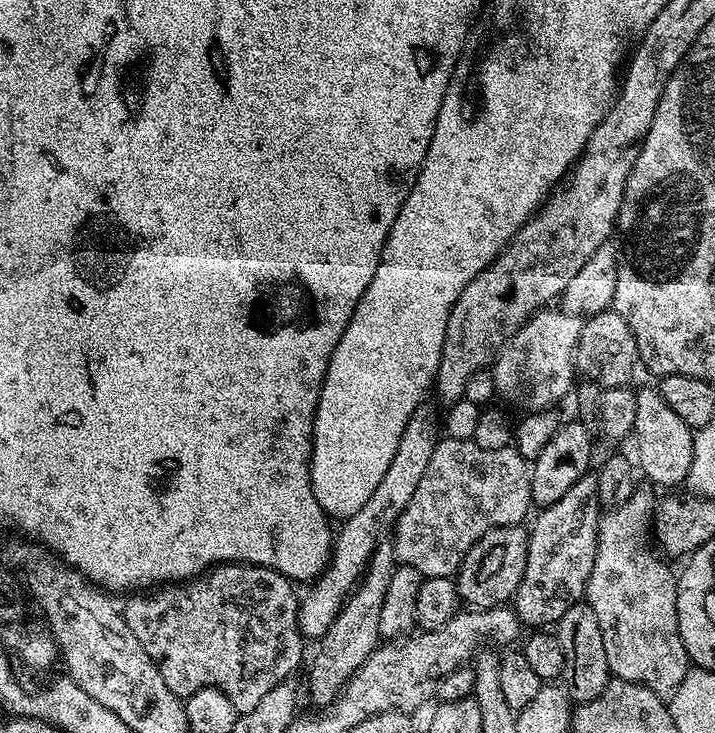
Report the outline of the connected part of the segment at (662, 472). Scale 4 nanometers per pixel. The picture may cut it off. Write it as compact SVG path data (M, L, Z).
M655 387L636 392L637 421L633 432L638 448L636 457L641 473L660 486L683 485L687 481L690 463L693 462L693 429L675 414Z

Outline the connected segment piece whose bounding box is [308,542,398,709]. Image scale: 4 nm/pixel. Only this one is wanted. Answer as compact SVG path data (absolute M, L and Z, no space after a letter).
M382 542L374 550L364 575L347 600L344 601L334 623L319 637L320 649L312 660L312 669L308 672L308 680L312 683L312 700L317 709L336 701L336 695L344 689L344 684L366 662L370 654L382 643L378 621L382 614L382 601L386 598L386 589L390 587L390 578L394 578L398 567L396 545Z

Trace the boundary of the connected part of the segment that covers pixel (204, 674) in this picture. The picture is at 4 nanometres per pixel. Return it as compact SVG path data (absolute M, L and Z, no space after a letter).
M217 564L216 567L209 568L204 575L191 580L166 584L143 594L129 595L132 597L122 604L122 611L126 626L134 630L134 638L138 638L142 650L146 650L146 654L150 654L150 658L159 663L162 682L170 686L175 696L187 698L203 688L217 688L222 690L222 694L226 694L226 698L230 698L230 702L234 702L237 713L249 712L254 710L254 706L258 706L258 702L262 702L262 698L266 698L266 694L270 694L270 690L274 690L274 686L285 683L291 677L288 675L304 660L306 637L300 631L300 600L292 588L295 588L293 581L272 568L260 568L256 564Z

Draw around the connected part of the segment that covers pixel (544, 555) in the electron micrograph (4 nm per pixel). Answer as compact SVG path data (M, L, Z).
M589 474L578 478L562 498L553 504L545 504L530 524L528 533L528 553L526 554L526 570L522 574L522 582L518 586L514 597L516 617L521 625L529 629L540 630L545 626L555 625L557 620L566 614L566 610L572 604L583 601L588 590L590 570L594 570L594 554L598 546L598 530L602 509L598 498L598 478L595 474Z

